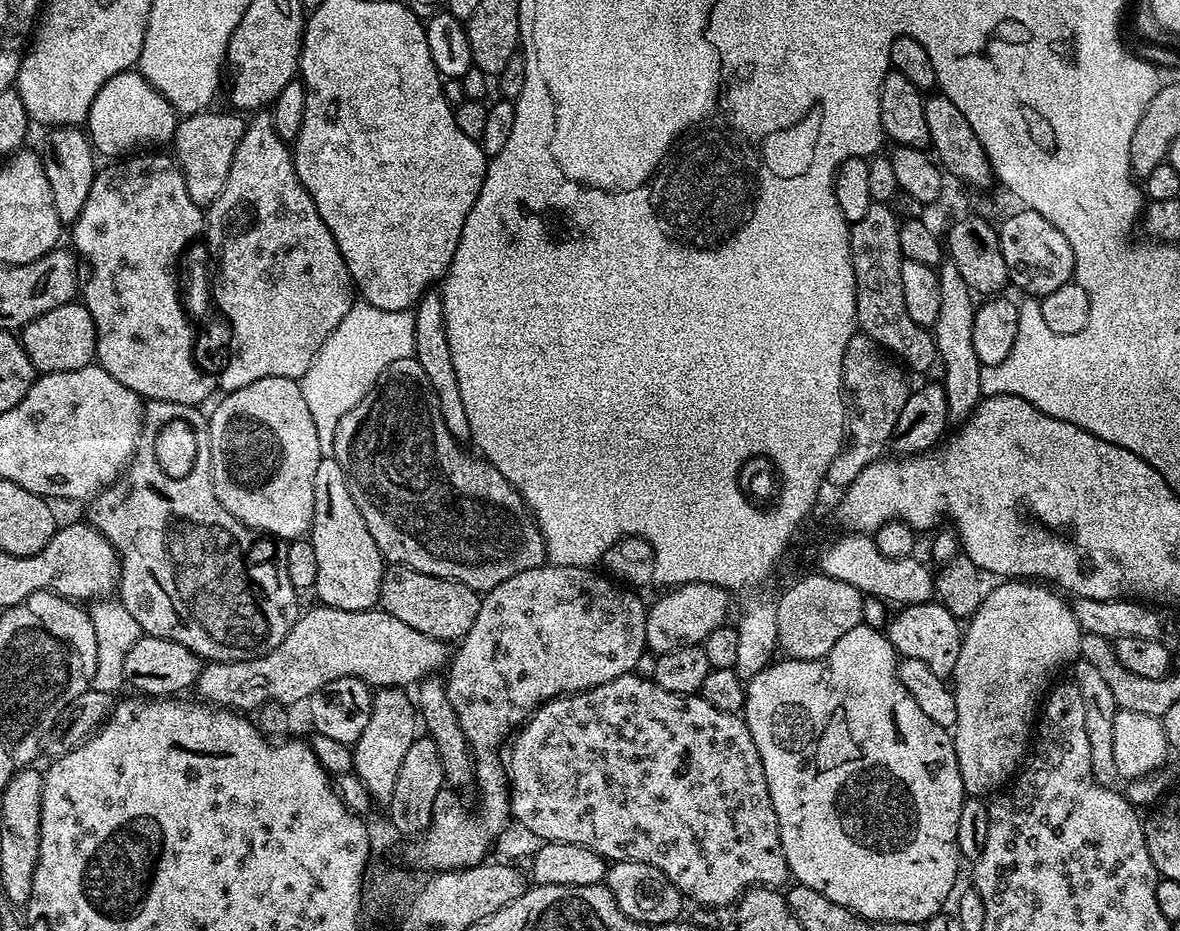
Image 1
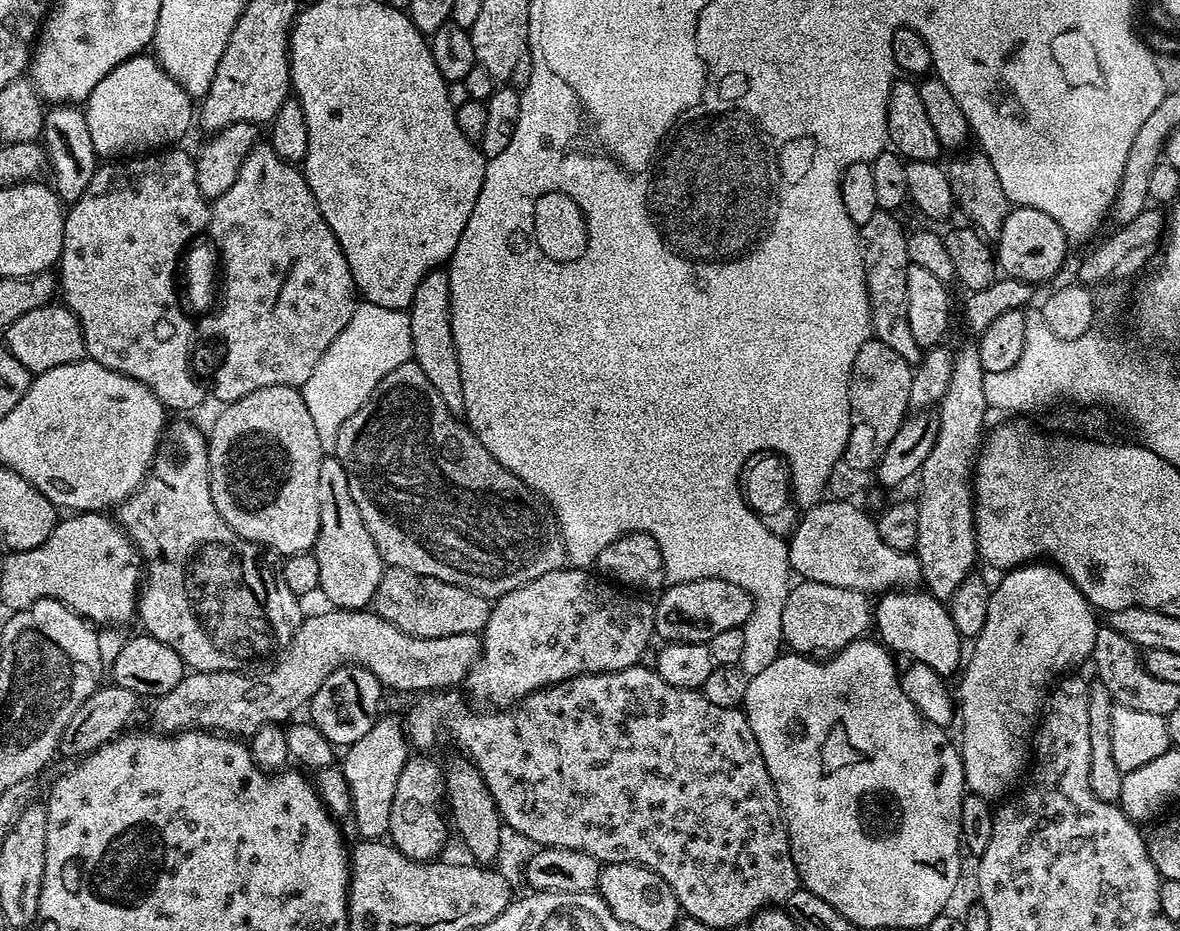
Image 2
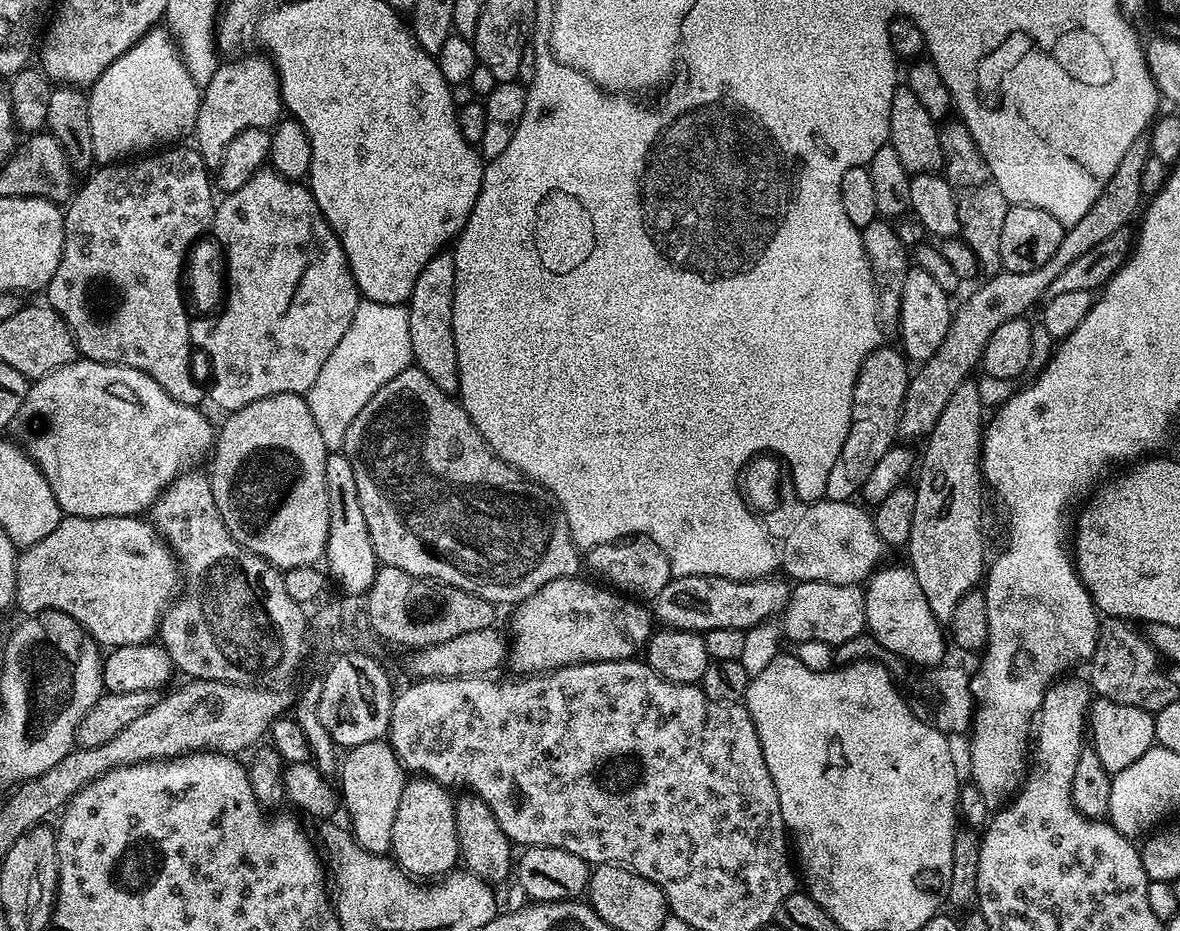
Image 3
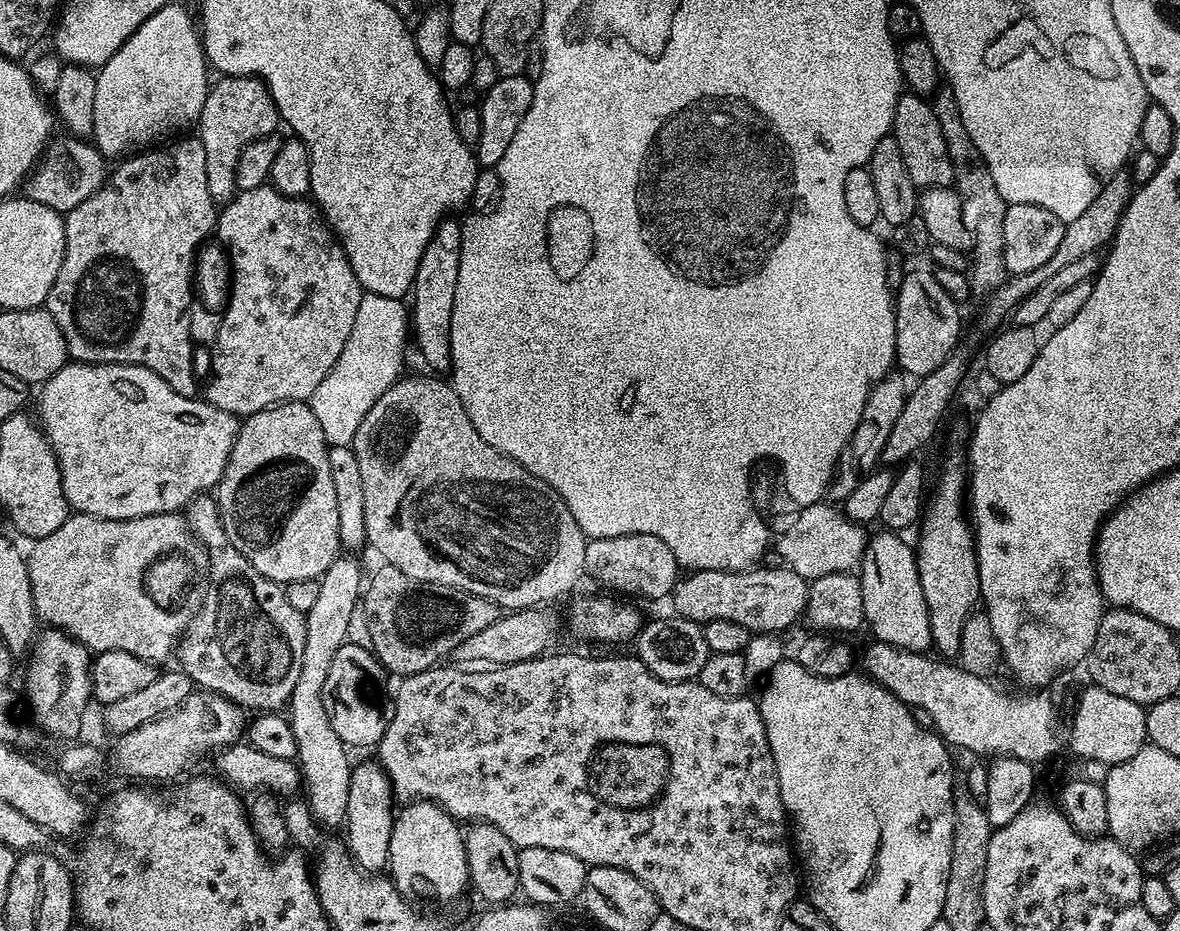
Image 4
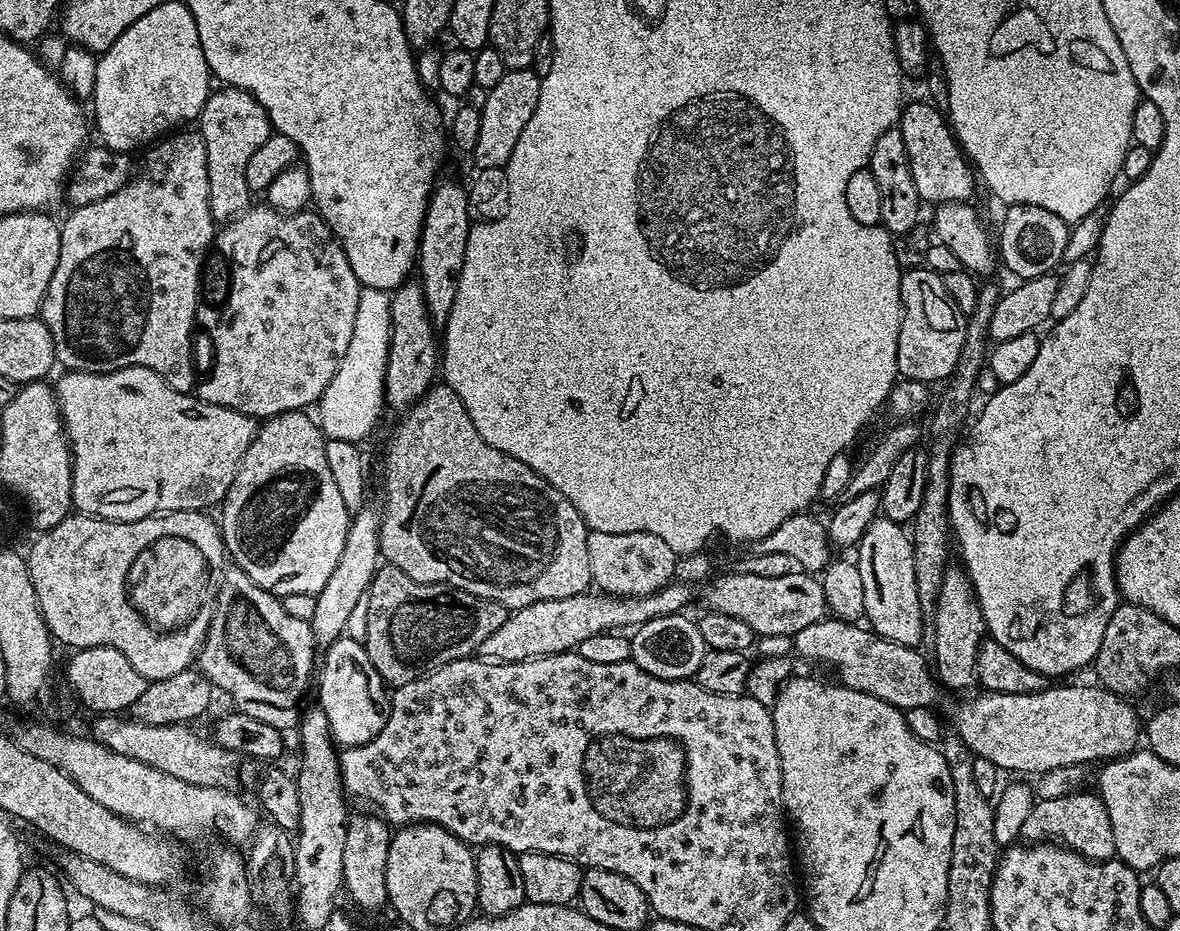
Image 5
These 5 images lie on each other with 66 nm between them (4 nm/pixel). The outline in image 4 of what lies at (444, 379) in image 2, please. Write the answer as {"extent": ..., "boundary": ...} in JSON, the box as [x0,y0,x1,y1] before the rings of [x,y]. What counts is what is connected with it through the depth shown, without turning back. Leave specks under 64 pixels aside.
{"extent":[410,218,461,374],"boundary":[[[445,218],[434,230],[426,250],[422,250],[422,262],[418,262],[418,274],[410,293],[410,332],[416,336],[416,348],[429,364],[431,371],[444,374],[452,367],[450,350],[450,318],[454,314],[454,286],[458,286],[458,258],[460,257],[461,221]]]}

